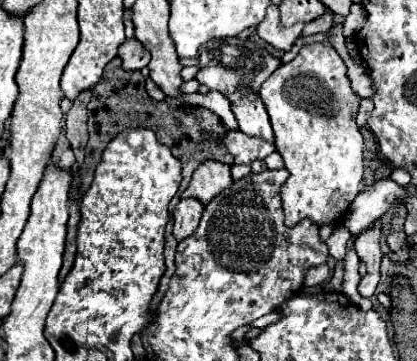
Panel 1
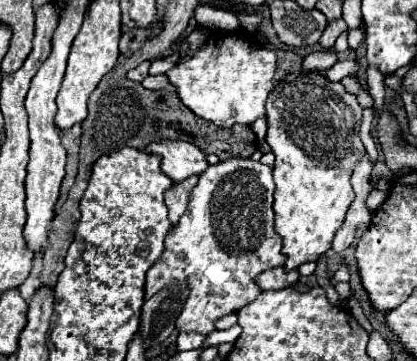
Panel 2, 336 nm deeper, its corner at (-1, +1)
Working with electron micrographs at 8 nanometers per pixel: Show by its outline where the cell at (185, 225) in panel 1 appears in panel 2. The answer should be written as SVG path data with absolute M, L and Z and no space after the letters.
M189 177L181 183L173 183L173 187L165 193L165 205L169 209L169 221L175 225L181 217L181 213L185 213L187 209L187 199L189 199L189 193L193 189L193 185L197 183L197 177Z

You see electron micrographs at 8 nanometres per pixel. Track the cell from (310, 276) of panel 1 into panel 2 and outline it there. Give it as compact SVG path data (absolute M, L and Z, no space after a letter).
M273 267L261 273L261 277L257 277L257 285L261 291L279 291L279 289L291 287L297 279L299 279L297 269L287 273L283 267Z

